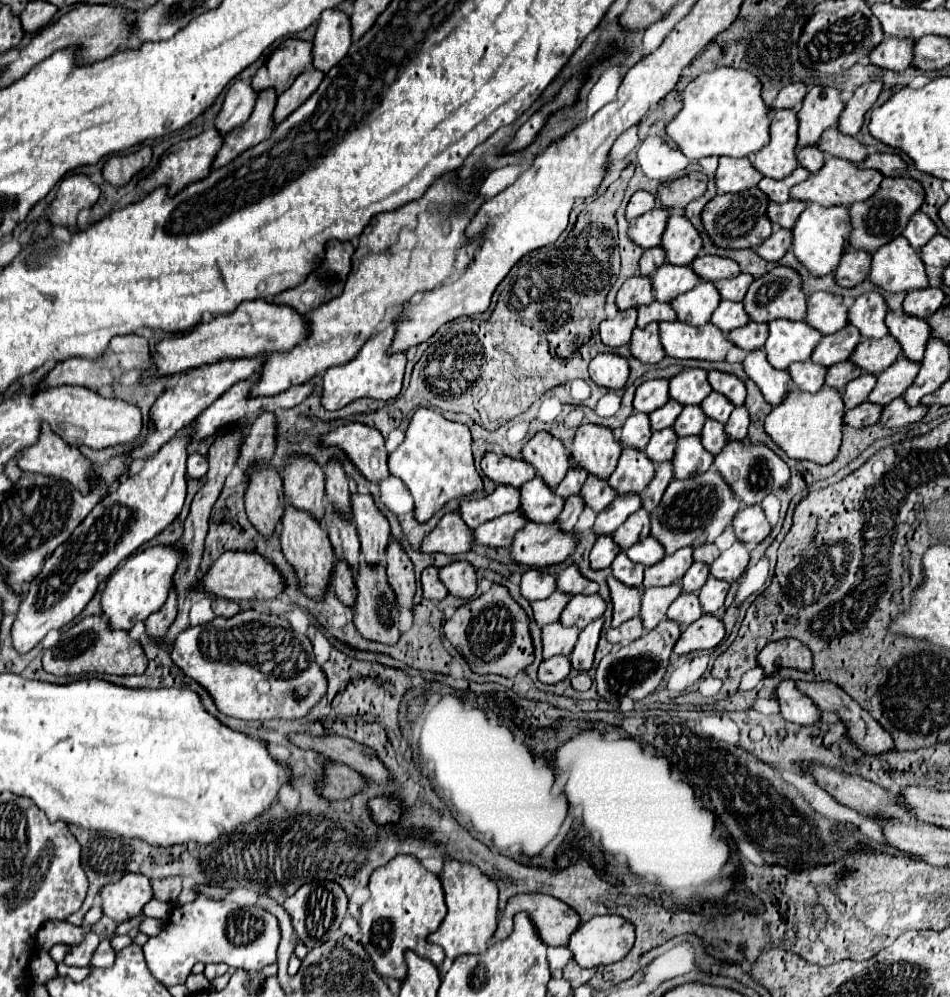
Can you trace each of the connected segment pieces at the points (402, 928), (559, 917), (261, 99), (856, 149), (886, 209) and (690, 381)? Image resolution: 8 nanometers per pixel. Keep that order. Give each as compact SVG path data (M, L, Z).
M394 857L382 869L376 869L370 875L370 899L360 907L360 929L362 945L368 951L376 971L382 977L402 979L406 967L400 967L400 953L412 949L420 957L430 959L434 965L440 965L444 959L442 949L428 945L426 937L436 931L446 915L444 889L436 873L430 873L414 857Z
M514 895L498 921L498 931L494 933L496 939L506 939L512 933L512 917L518 911L526 911L532 917L546 945L568 945L570 933L580 925L580 915L570 905L550 895Z
M266 89L258 93L258 101L256 107L252 111L252 115L248 117L248 121L244 125L234 127L226 137L224 137L224 145L218 151L212 169L224 167L228 165L234 157L238 157L242 151L258 145L260 141L264 141L266 137L270 137L270 133L274 131L276 123L274 123L274 105L276 105L276 89Z
M836 127L826 129L826 133L822 133L818 145L820 145L822 151L826 151L834 157L844 157L844 159L850 159L854 163L864 161L866 155L868 155L868 149L866 149L864 143L860 143L856 137L844 135Z
M886 177L880 189L866 201L858 201L850 207L850 217L854 231L850 235L850 245L856 249L864 249L868 253L876 253L878 247L890 243L892 239L900 237L906 229L910 217L920 209L924 203L924 187L912 177Z
M702 367L682 369L670 379L670 397L682 405L700 405L702 399L712 391L706 377L708 371Z

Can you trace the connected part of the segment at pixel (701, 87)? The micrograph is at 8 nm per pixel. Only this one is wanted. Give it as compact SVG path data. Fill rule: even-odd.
M718 67L700 73L682 93L682 111L666 125L666 133L678 143L680 151L698 161L706 155L748 157L770 141L770 105L762 99L762 83L746 69Z

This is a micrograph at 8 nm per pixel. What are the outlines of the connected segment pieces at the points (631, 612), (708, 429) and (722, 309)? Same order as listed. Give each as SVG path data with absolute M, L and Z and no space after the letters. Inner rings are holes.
M608 577L610 593L612 593L612 603L614 603L614 621L612 627L618 627L620 623L632 619L638 615L638 605L642 601L642 589L626 589L626 585L614 581L614 577Z
M706 419L704 429L702 429L702 445L714 455L718 455L722 451L722 447L726 445L726 433L724 433L724 425L720 421Z
M722 301L718 309L712 313L710 319L716 327L720 327L724 333L730 333L736 327L742 327L750 323L750 317L746 317L746 309L742 309L742 301Z

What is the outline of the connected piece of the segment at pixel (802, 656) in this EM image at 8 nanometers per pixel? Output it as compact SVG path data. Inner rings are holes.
M798 639L772 641L758 653L758 663L764 667L764 673L772 673L772 667L794 667L802 671L812 669L812 651L802 645Z

